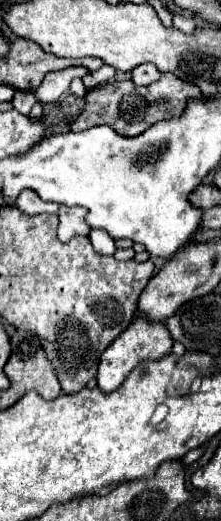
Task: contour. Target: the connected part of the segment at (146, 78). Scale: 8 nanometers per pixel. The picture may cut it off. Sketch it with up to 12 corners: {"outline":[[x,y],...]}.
{"outline":[[142,63],[132,71],[136,85],[158,81],[160,73],[152,63]]}

